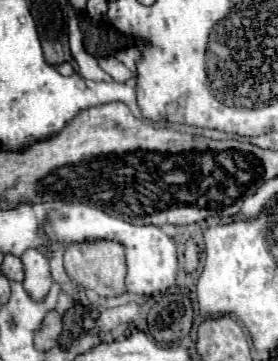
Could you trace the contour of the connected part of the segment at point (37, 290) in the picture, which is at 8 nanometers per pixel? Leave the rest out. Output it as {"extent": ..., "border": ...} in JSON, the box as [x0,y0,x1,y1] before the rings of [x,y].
{"extent":[22,248,50,302],"border":[[[30,248],[22,254],[22,266],[24,266],[24,288],[30,294],[32,300],[42,302],[48,294],[48,278],[50,278],[50,266],[48,256],[42,256],[42,252]]]}

